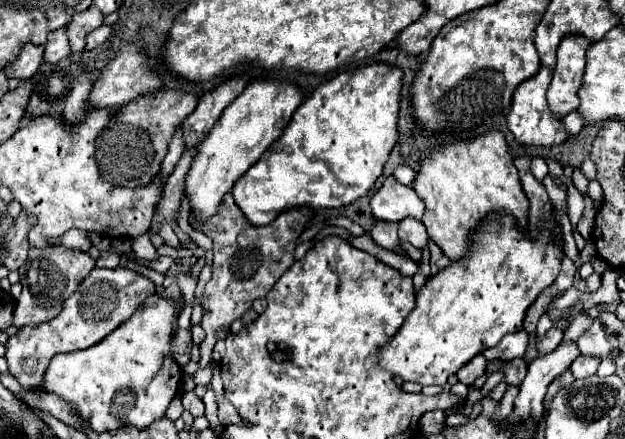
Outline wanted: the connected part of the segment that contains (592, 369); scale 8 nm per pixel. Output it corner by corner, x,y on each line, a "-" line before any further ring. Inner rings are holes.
580,355
580,357
570,365
570,371
572,371
572,375
574,375
576,379
584,379
584,377
592,377
592,375
596,375
598,365
600,365
600,359

